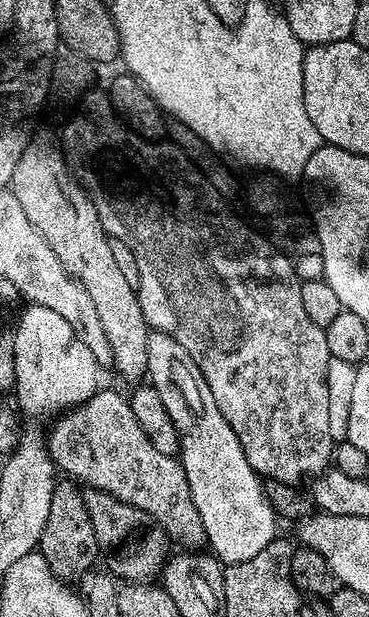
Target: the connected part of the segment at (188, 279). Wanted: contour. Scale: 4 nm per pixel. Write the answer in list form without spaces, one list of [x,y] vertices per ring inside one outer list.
[[[97,89],[91,90],[81,100],[77,108],[78,116],[62,131],[61,142],[64,144],[64,154],[75,176],[80,180],[86,192],[90,194],[90,200],[96,205],[96,213],[104,225],[106,234],[111,239],[124,241],[128,249],[136,257],[136,269],[138,270],[137,293],[140,301],[140,309],[144,313],[144,321],[147,328],[162,331],[172,341],[184,345],[188,349],[188,357],[196,361],[200,369],[202,379],[208,381],[208,389],[212,389],[212,397],[216,397],[216,405],[220,413],[224,413],[224,421],[232,425],[232,433],[240,437],[240,445],[244,449],[244,457],[248,457],[248,465],[260,477],[275,479],[295,485],[305,484],[322,474],[331,466],[334,458],[336,440],[328,429],[328,361],[331,359],[328,349],[328,337],[325,330],[316,325],[308,317],[304,310],[304,300],[300,297],[302,280],[292,269],[288,257],[283,251],[278,250],[273,242],[265,234],[257,235],[246,223],[241,223],[232,212],[226,208],[223,196],[214,188],[213,183],[205,174],[194,168],[194,163],[187,152],[179,149],[170,141],[151,141],[140,135],[134,134],[121,119],[114,113],[114,107],[105,94]]]

